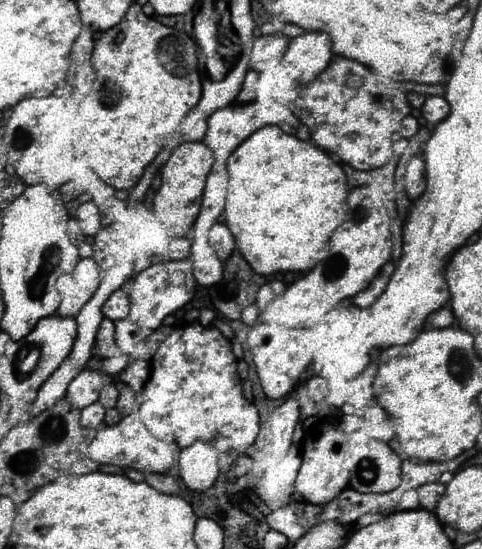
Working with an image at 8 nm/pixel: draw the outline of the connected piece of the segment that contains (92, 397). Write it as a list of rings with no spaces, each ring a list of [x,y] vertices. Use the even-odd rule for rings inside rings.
[[[86,368],[86,370],[82,370],[82,372],[70,382],[68,398],[70,398],[70,402],[72,402],[74,406],[78,406],[78,408],[90,406],[92,402],[98,400],[102,386],[104,386],[102,374],[100,374],[98,370]]]

